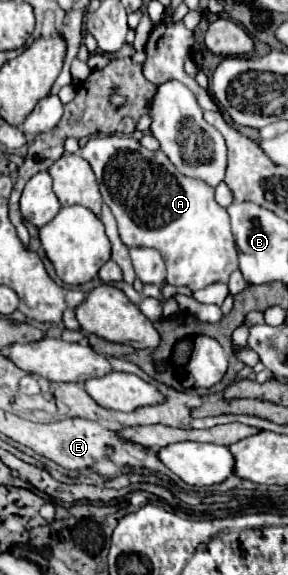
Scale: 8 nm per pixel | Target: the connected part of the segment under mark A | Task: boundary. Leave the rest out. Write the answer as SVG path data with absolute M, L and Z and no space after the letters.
M94 136L80 148L80 156L90 162L98 178L100 194L118 222L122 242L128 248L156 248L168 266L168 284L200 290L214 282L228 282L228 276L238 268L238 252L230 230L228 212L216 204L212 186L204 184L202 180L184 176L168 160L168 156L164 156L162 150L146 150L138 140L130 136Z

